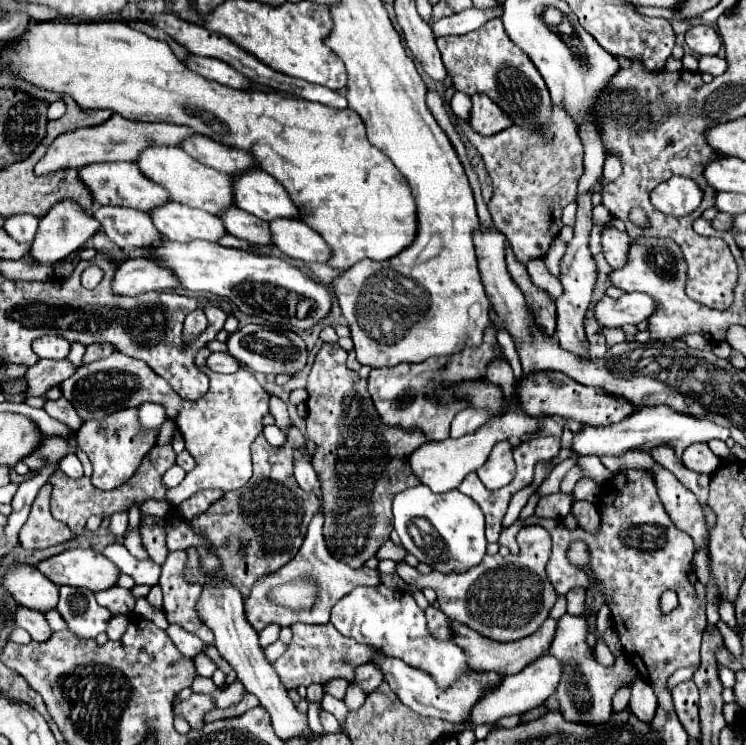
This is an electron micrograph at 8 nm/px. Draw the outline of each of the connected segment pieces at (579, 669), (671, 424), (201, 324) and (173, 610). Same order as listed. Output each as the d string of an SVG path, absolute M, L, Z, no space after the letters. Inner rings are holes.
M565 613L559 618L557 636L549 648L549 654L555 656L563 666L563 674L555 690L555 698L559 700L559 712L563 714L565 720L587 724L587 726L601 726L609 722L613 714L611 698L615 690L623 684L629 686L637 678L637 670L631 666L625 655L617 657L612 667L599 664L593 658L593 650L587 644L587 634L589 634L589 620L585 614L573 616Z
M665 406L657 408L637 408L633 414L625 416L617 424L609 426L583 426L579 432L573 434L571 444L571 458L579 458L585 454L597 454L597 456L623 456L629 450L641 450L651 454L657 446L669 446L673 448L677 460L681 462L683 450L693 442L709 442L711 438L729 438L729 430L723 426L717 426L709 420L697 420L689 414L675 412Z
M197 308L189 313L187 320L185 320L185 338L189 340L191 336L203 332L208 326L206 315L203 314L203 308Z
M169 552L167 560L161 566L161 578L159 578L159 586L163 588L163 612L167 616L169 622L181 624L187 632L199 636L203 642L207 644L214 643L213 632L199 619L197 614L197 602L202 591L200 584L191 584L183 578L183 566L185 566L185 552Z

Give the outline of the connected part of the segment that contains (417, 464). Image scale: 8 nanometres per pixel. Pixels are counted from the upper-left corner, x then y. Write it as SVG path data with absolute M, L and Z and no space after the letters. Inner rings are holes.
M509 412L509 416L501 416L501 420L493 420L493 424L485 424L469 436L463 436L457 440L447 438L441 442L425 442L407 460L409 460L413 474L423 484L427 484L433 492L447 492L447 490L457 488L461 484L463 476L467 476L469 472L475 472L479 466L483 466L483 462L487 460L495 442L507 440L509 436L523 436L527 432L535 432L537 428L539 428L537 420L529 420L529 416L517 416L517 412Z

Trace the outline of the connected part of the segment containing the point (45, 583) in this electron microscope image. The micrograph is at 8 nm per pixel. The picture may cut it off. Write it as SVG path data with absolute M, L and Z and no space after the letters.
M29 564L9 566L3 572L1 586L15 598L15 602L39 612L55 608L59 600L59 588Z

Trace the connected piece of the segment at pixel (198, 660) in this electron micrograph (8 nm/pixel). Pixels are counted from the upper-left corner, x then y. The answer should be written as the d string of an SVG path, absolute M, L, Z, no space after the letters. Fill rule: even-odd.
M197 654L195 656L195 668L197 668L197 672L201 674L201 676L211 676L213 672L215 672L215 662L209 658L209 656L205 656L205 654Z

